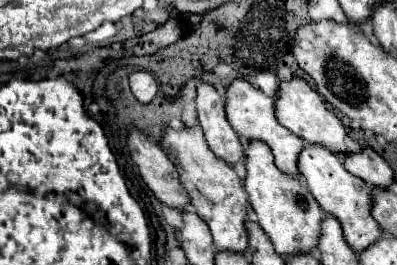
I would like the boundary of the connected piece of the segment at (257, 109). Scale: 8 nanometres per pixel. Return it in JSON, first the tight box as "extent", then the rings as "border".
{"extent":[226,79,304,177],"border":[[[234,79],[226,87],[226,115],[228,115],[228,121],[234,127],[234,131],[238,131],[238,135],[242,135],[248,141],[260,139],[260,141],[268,143],[268,147],[272,149],[272,153],[276,157],[276,165],[280,167],[280,171],[298,177],[296,159],[304,147],[304,141],[278,123],[278,119],[274,115],[274,99],[266,97],[258,87],[254,87],[246,79]]]}

